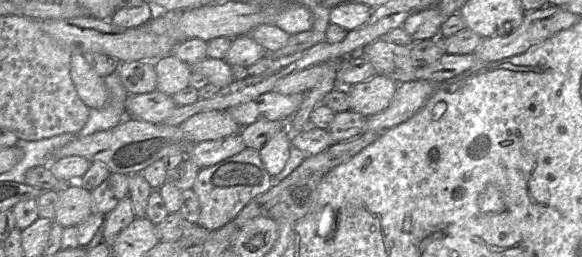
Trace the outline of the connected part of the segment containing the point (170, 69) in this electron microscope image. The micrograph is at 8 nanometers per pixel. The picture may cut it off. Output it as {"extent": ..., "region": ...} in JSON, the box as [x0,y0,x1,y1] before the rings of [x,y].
{"extent":[154,54,190,96],"region":[[[172,54],[154,61],[157,73],[157,90],[170,96],[189,86],[190,65]]]}

